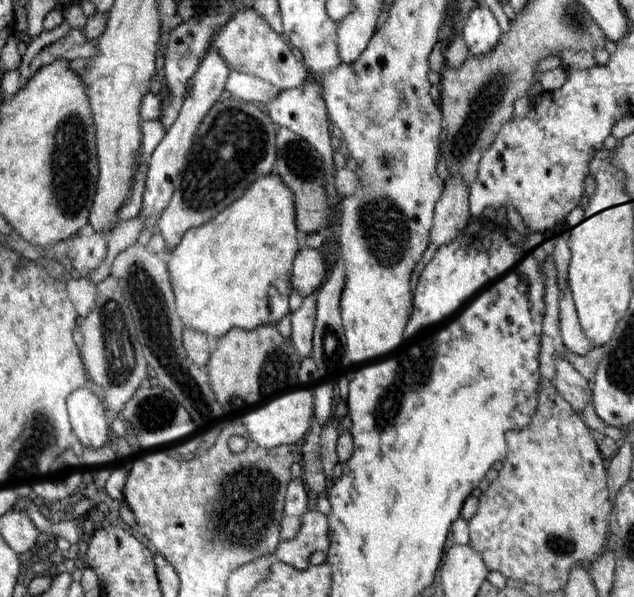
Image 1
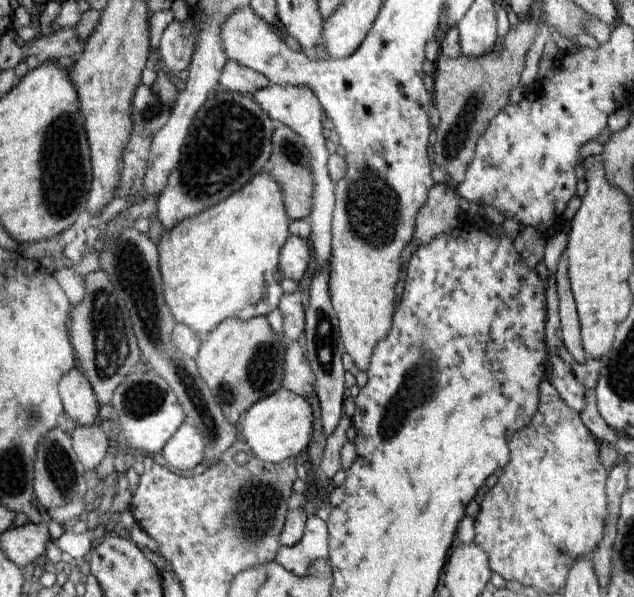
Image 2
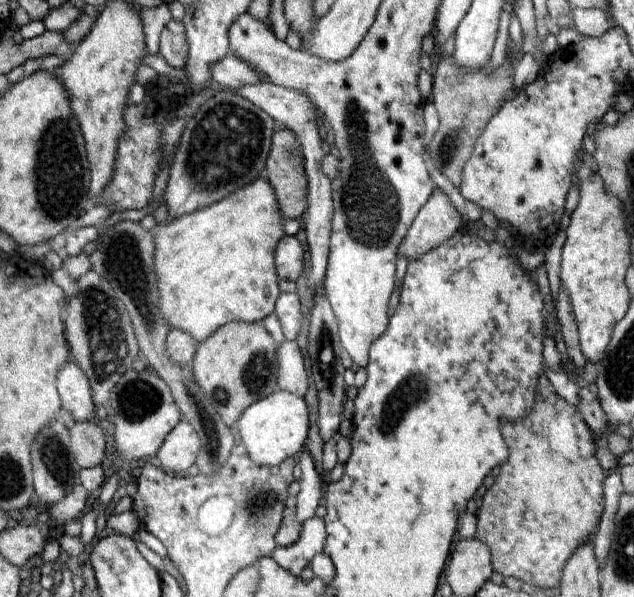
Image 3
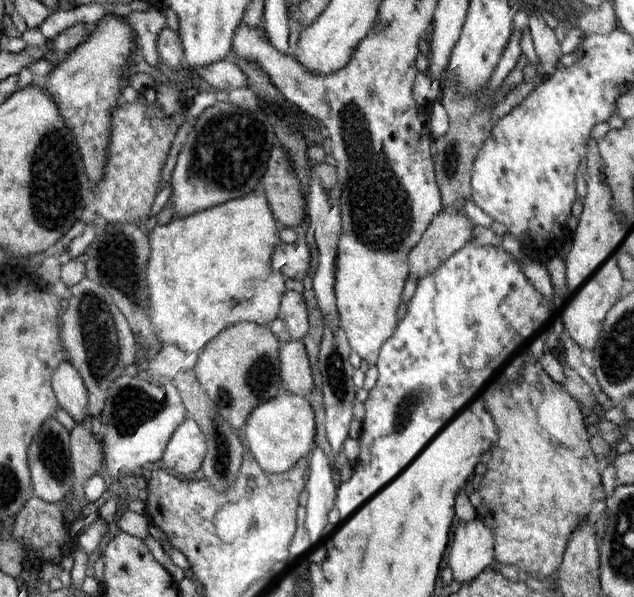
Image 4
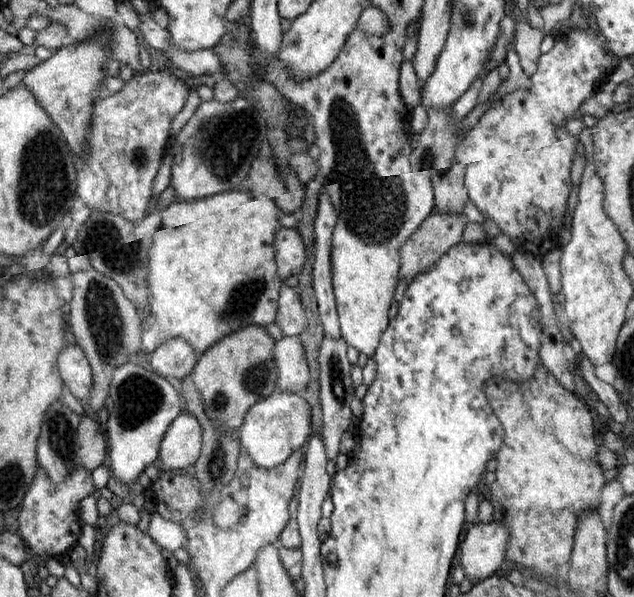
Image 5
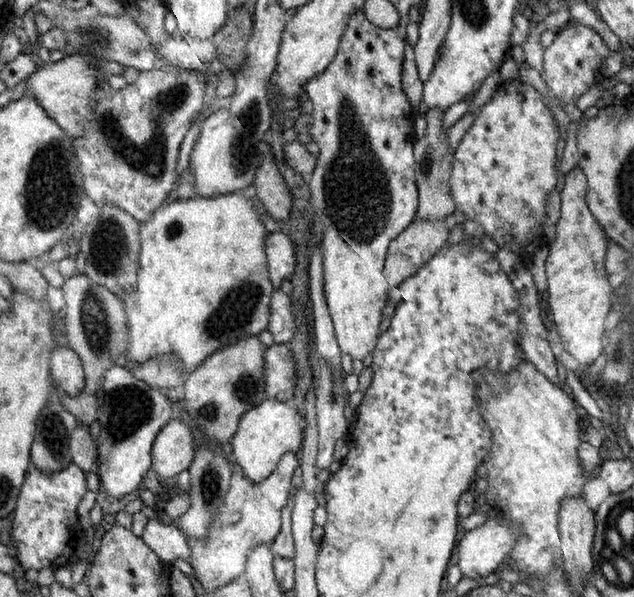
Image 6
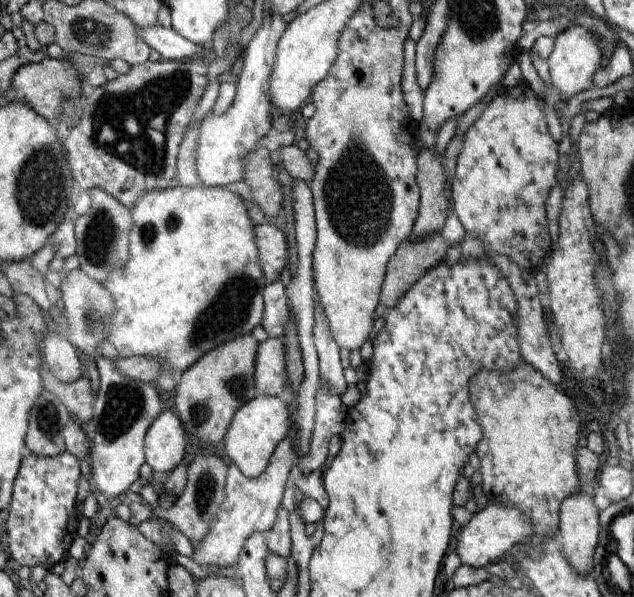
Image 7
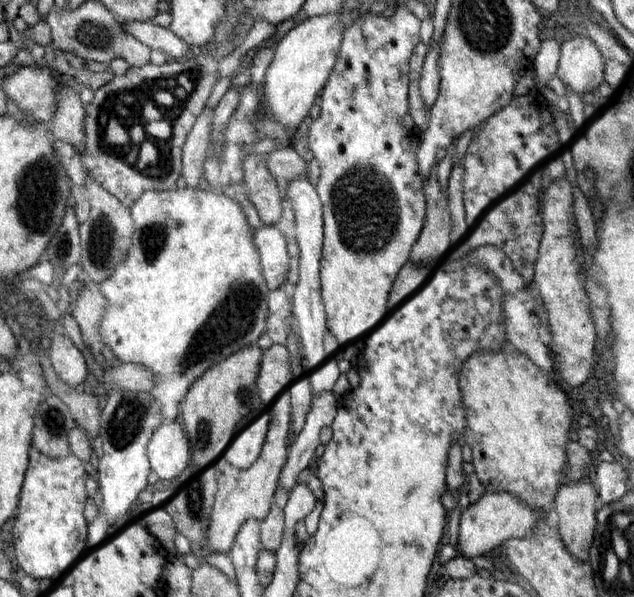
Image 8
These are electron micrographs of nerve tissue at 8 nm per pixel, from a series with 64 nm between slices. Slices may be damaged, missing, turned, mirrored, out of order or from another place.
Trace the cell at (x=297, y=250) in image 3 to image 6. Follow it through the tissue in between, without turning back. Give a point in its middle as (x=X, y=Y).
(x=281, y=254)

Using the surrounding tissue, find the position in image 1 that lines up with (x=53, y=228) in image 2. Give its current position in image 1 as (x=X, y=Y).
(x=57, y=237)

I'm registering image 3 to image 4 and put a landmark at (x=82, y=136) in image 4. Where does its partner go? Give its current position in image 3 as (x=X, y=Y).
(x=83, y=129)

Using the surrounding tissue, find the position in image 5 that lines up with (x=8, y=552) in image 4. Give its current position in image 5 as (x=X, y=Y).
(x=16, y=541)

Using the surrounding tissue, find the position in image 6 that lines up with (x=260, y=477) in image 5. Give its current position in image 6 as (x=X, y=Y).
(x=255, y=484)

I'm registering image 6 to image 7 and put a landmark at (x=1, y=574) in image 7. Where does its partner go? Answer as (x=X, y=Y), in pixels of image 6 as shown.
(x=5, y=579)

